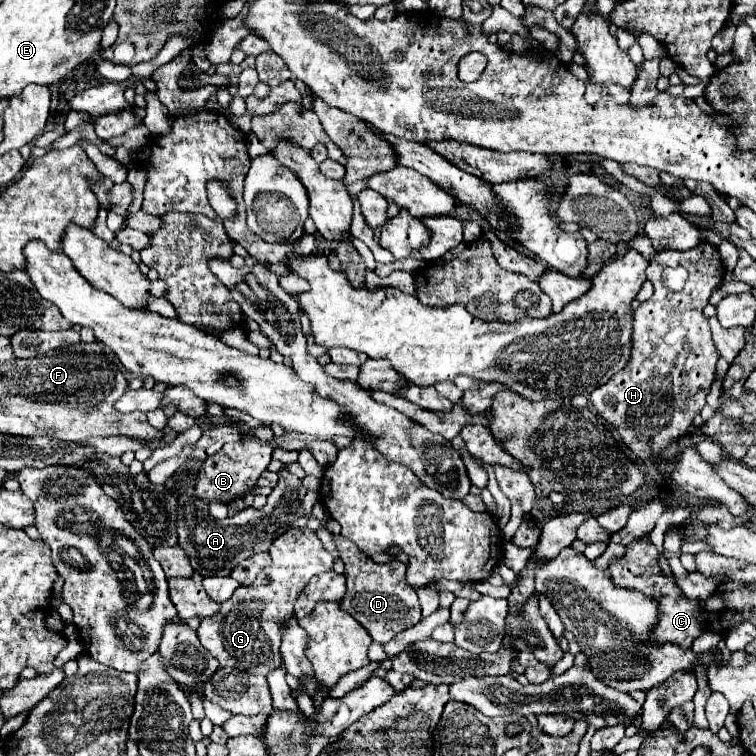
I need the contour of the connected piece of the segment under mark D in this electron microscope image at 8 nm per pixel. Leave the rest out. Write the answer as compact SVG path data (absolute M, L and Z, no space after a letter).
M336 535L336 549L340 559L346 565L346 595L340 601L340 607L348 611L374 641L386 643L396 633L416 625L420 621L420 603L416 591L406 583L406 565L402 561L374 563L368 555L362 555L350 539Z

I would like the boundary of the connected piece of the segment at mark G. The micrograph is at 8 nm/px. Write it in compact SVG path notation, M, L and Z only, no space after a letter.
M300 527L300 529L290 529L286 533L282 533L278 539L274 539L274 543L268 549L272 563L268 567L264 567L260 571L260 575L256 577L256 581L252 585L240 587L232 599L228 599L226 603L222 603L218 615L206 617L202 619L200 627L196 629L196 635L200 639L200 643L204 645L204 649L208 649L218 661L220 667L236 667L240 671L248 671L252 675L268 675L272 669L282 665L282 657L280 657L280 639L284 633L282 623L290 617L294 617L294 601L298 597L298 593L306 587L306 583L322 571L330 571L334 567L334 557L324 549L322 541L316 537L316 533L308 527Z

